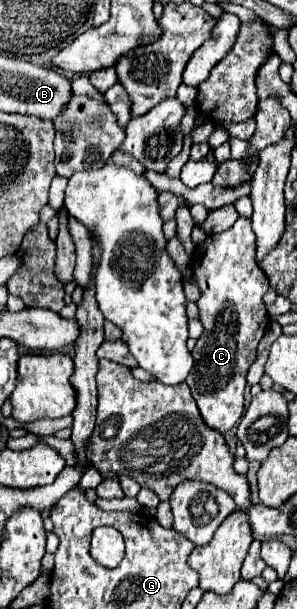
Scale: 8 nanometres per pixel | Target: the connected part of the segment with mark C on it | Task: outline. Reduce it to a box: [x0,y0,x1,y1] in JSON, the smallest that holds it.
[186,217,270,433]

